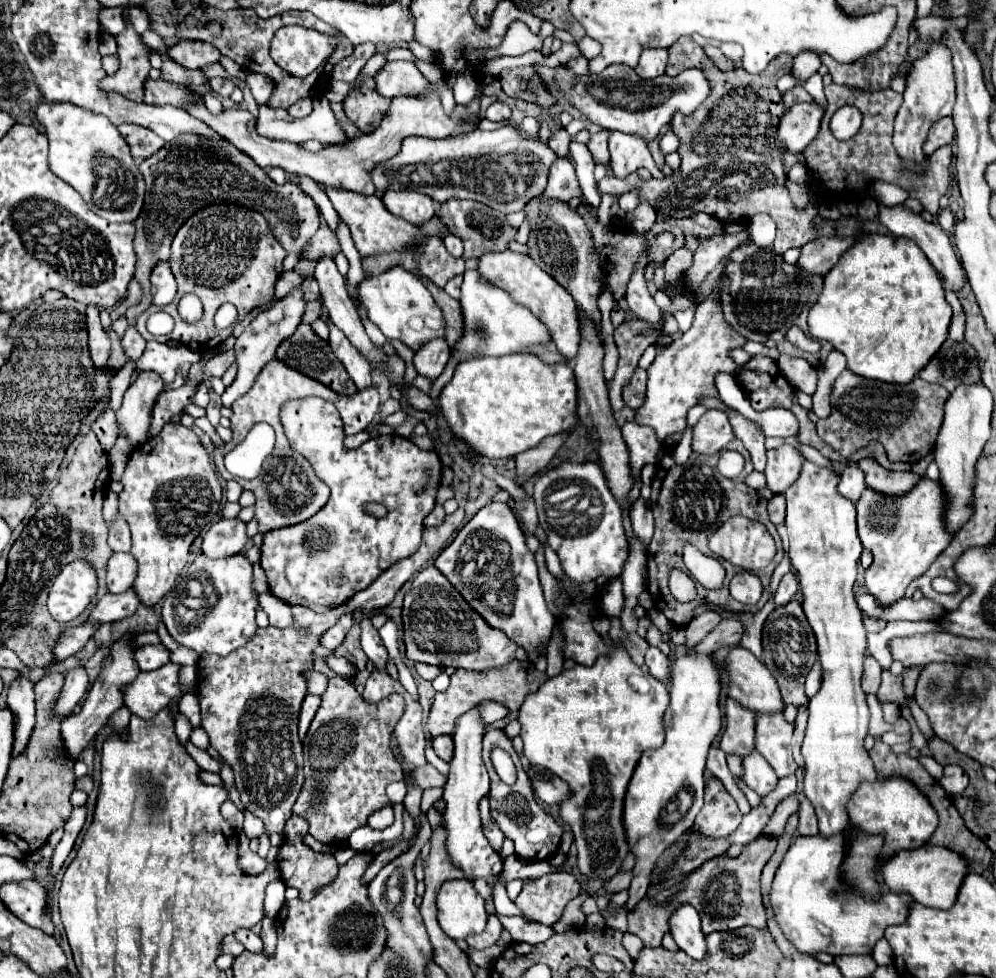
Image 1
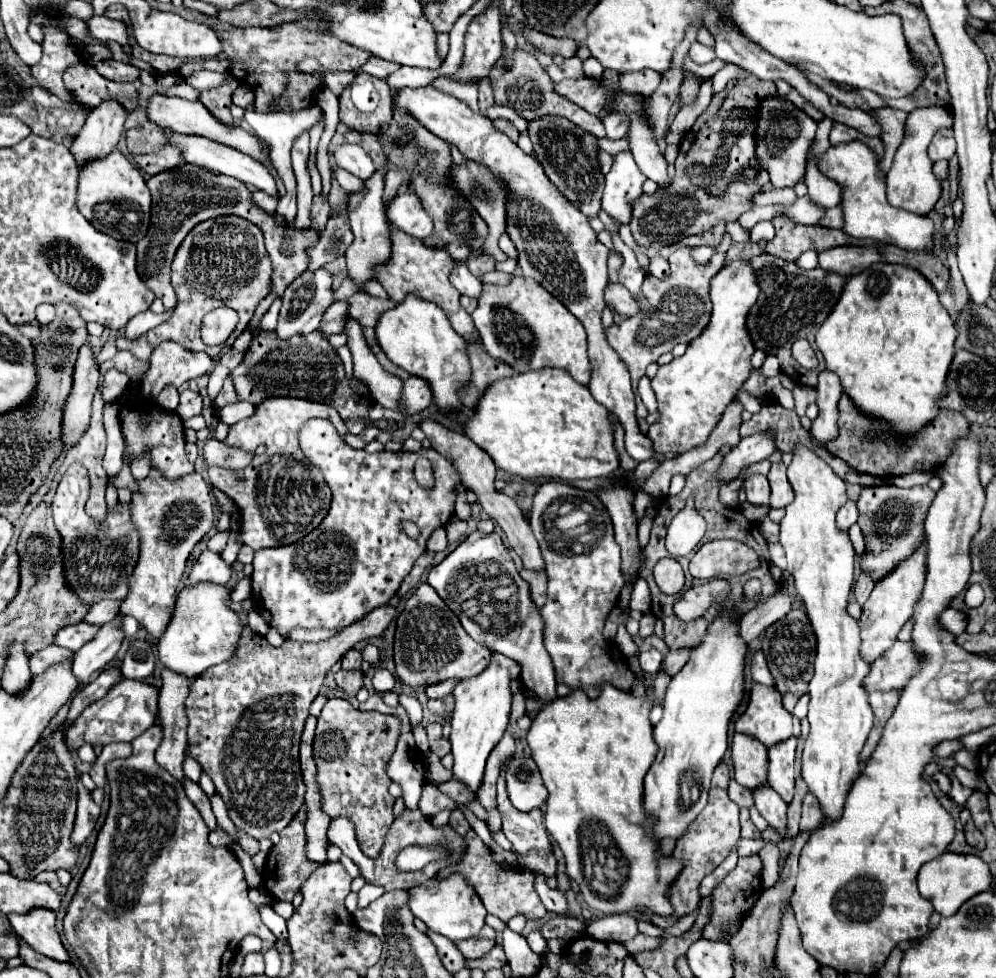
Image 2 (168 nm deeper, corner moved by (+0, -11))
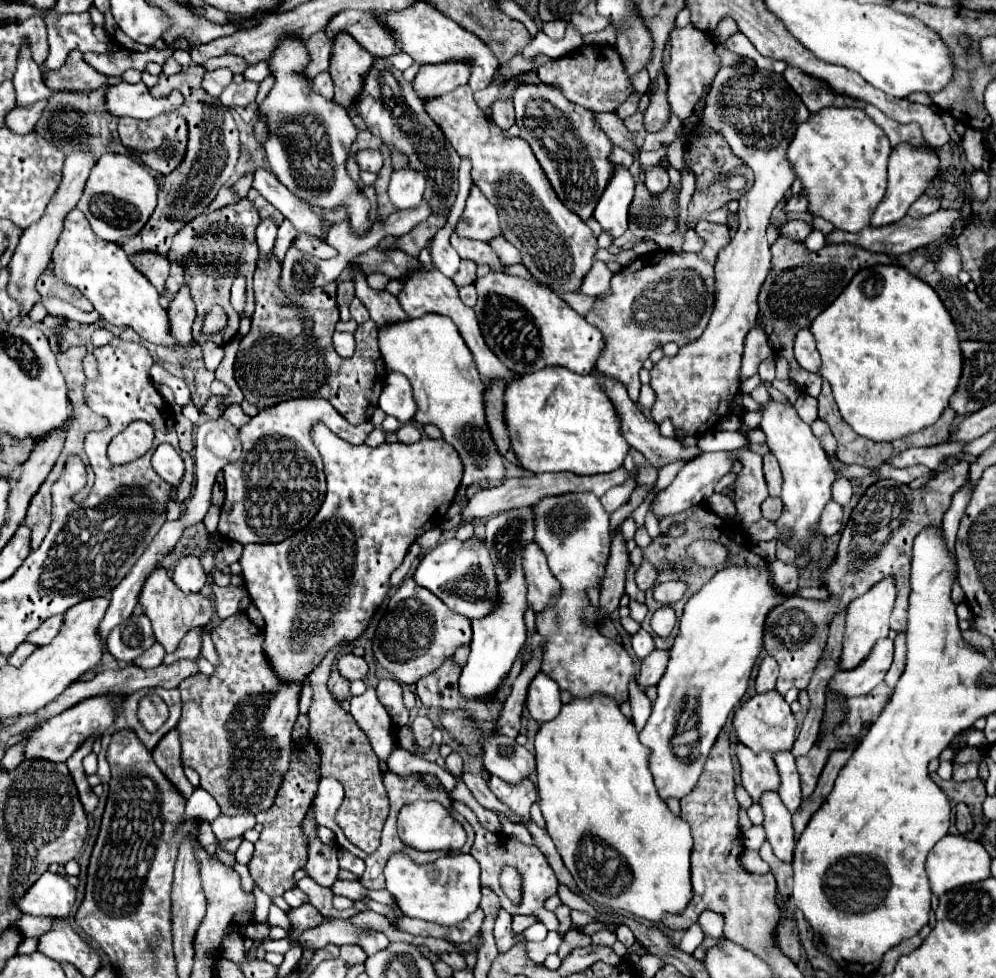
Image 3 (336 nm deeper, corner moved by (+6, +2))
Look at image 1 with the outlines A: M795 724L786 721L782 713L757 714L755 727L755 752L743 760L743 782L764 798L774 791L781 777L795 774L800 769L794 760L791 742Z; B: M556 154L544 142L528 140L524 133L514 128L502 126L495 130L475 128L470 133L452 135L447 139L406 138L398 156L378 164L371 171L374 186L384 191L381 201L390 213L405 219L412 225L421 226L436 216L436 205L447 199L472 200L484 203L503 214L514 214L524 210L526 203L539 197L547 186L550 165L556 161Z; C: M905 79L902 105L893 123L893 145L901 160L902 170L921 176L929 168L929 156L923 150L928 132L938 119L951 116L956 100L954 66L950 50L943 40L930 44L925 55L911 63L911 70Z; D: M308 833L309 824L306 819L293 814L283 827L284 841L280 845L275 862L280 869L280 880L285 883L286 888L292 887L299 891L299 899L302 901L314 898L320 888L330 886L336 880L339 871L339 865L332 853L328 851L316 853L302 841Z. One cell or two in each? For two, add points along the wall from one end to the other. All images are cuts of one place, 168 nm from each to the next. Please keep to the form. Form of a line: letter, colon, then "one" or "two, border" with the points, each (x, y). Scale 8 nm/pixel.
A: two, border (755, 751), (768, 764), (779, 777)
B: two, border (384, 192), (389, 189), (416, 190), (426, 194), (436, 204)
C: one
D: one

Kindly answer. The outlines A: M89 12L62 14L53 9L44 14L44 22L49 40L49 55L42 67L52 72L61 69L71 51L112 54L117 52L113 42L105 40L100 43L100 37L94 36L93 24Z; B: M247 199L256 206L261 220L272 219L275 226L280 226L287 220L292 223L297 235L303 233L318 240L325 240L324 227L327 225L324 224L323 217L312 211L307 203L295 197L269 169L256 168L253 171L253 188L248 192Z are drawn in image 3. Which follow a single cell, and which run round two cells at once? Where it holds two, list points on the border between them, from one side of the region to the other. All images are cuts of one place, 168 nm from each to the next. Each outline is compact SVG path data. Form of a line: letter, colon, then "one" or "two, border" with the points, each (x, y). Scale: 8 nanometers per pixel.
A: one
B: two, border (252, 188), (259, 192), (285, 219)

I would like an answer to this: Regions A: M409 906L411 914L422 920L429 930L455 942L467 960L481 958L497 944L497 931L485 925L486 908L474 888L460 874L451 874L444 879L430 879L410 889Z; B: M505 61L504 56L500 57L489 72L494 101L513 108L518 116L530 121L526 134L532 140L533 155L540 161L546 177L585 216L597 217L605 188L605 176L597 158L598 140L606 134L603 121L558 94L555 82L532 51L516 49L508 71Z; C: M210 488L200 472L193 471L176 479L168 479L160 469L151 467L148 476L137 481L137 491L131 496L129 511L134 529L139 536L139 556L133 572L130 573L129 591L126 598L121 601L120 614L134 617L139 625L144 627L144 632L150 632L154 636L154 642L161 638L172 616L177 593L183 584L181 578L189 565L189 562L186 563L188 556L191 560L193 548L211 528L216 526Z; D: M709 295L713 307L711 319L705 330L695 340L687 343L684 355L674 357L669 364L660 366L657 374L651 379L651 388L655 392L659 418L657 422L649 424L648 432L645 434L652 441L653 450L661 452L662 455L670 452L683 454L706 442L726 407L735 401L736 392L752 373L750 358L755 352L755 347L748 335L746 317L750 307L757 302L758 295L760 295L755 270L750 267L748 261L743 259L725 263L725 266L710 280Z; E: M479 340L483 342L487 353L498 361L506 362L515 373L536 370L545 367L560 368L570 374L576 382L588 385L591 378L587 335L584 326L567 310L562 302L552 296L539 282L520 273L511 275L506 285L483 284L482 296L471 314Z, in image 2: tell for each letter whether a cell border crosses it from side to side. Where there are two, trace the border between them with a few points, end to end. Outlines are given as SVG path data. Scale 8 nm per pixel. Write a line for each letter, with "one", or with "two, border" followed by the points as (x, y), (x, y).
A: two, border (485, 925), (474, 937), (467, 937), (456, 943)
B: two, border (530, 121), (547, 114), (560, 115), (598, 138)
C: one
D: one
E: one

